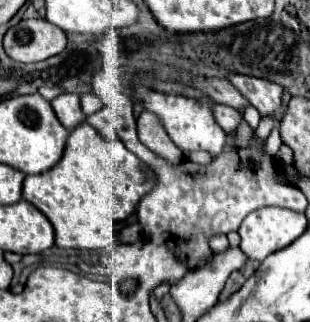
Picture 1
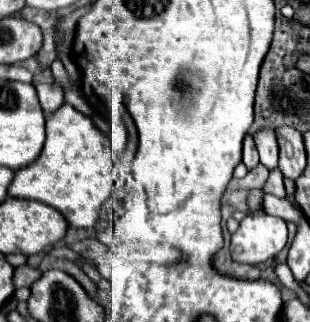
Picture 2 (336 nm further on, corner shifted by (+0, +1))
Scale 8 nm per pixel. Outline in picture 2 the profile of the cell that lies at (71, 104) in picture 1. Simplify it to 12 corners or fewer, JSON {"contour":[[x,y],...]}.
{"contour":[[36,83],[36,93],[46,115],[64,103],[58,83]]}

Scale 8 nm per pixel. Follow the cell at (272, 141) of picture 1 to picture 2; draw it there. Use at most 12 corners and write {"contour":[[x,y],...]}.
{"contour":[[278,169],[268,177],[264,191],[284,197],[284,181]]}

